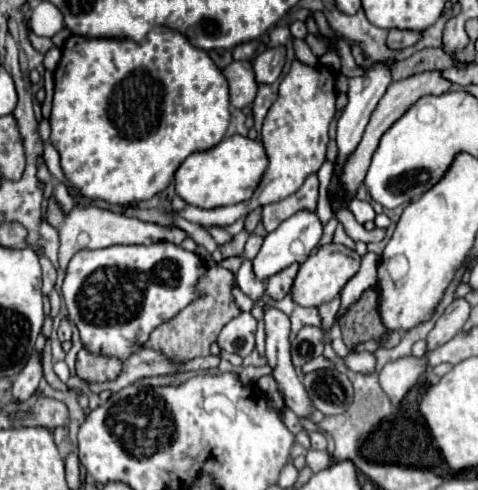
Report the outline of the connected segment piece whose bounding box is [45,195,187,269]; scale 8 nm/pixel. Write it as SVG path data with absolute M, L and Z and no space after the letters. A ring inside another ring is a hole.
M49 197L45 221L57 229L61 237L61 249L59 249L59 265L61 269L67 267L67 261L81 249L103 249L111 245L151 245L159 241L169 241L175 245L181 245L181 241L187 237L179 229L163 229L161 225L151 225L145 221L139 221L135 217L125 217L107 209L99 209L95 205L75 205L69 213L61 209L61 205L55 201L55 197Z

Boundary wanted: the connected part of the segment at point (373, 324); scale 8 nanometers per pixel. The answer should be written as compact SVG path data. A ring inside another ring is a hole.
M375 287L367 289L361 299L349 309L349 313L339 319L339 327L349 349L381 337L385 333L385 325L381 323L379 315L379 291Z

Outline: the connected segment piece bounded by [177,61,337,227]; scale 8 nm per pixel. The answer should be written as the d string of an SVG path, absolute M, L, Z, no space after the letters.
M295 61L291 65L289 75L285 75L285 79L281 81L279 97L271 105L263 123L261 141L263 141L269 165L253 197L249 201L231 205L231 207L217 207L217 209L199 209L199 207L187 205L185 209L177 211L177 215L191 223L199 223L203 227L229 227L237 219L253 211L255 207L267 205L271 201L281 201L283 197L289 197L291 193L295 193L295 189L299 189L299 185L303 183L303 177L307 177L307 173L319 171L321 163L325 161L325 149L329 143L329 123L335 117L335 97L337 97L335 71L323 65L307 67Z

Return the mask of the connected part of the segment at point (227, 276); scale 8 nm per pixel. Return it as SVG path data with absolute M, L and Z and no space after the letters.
M219 265L211 267L207 271L207 275L197 285L197 289L201 291L201 299L187 305L187 309L183 309L177 317L173 317L171 321L167 321L159 329L155 329L151 333L151 339L149 339L147 347L163 351L171 359L193 359L193 357L209 355L209 345L213 341L217 341L219 331L233 317L237 317L241 313L241 309L233 301L233 295L231 295L233 287L231 285L233 283L231 283L231 271L229 269L219 267Z

